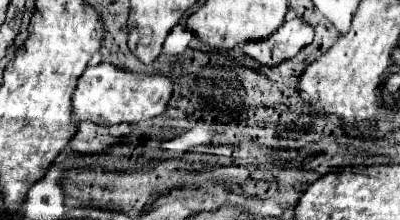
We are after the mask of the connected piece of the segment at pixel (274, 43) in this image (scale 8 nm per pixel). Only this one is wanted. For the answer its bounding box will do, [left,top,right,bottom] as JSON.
[243,17,313,67]

